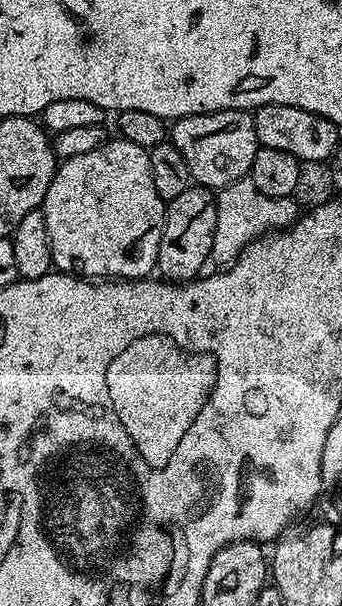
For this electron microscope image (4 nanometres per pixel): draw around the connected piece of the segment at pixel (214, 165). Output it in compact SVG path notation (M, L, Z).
M218 110L174 119L169 126L169 141L189 164L192 183L216 192L250 175L253 156L259 151L255 116L249 110Z

